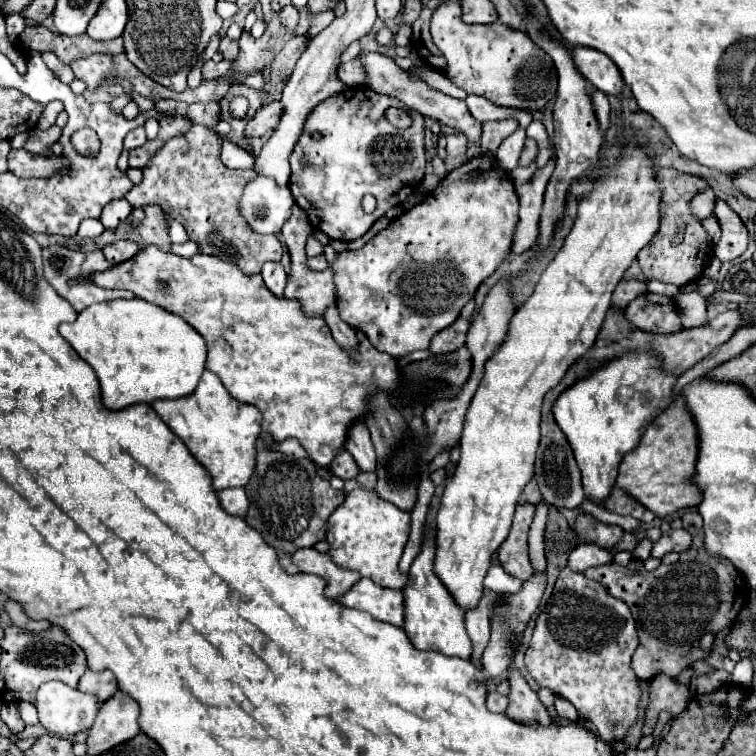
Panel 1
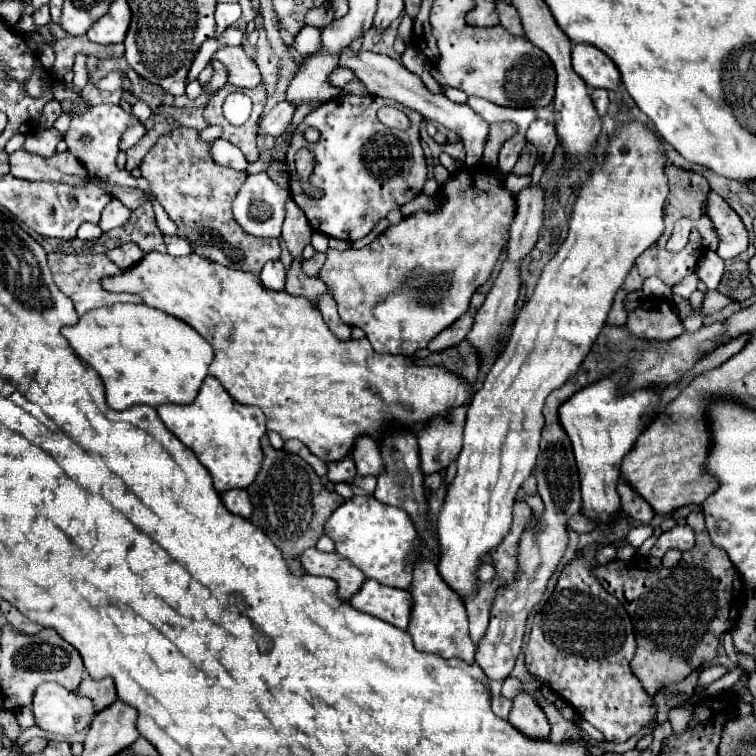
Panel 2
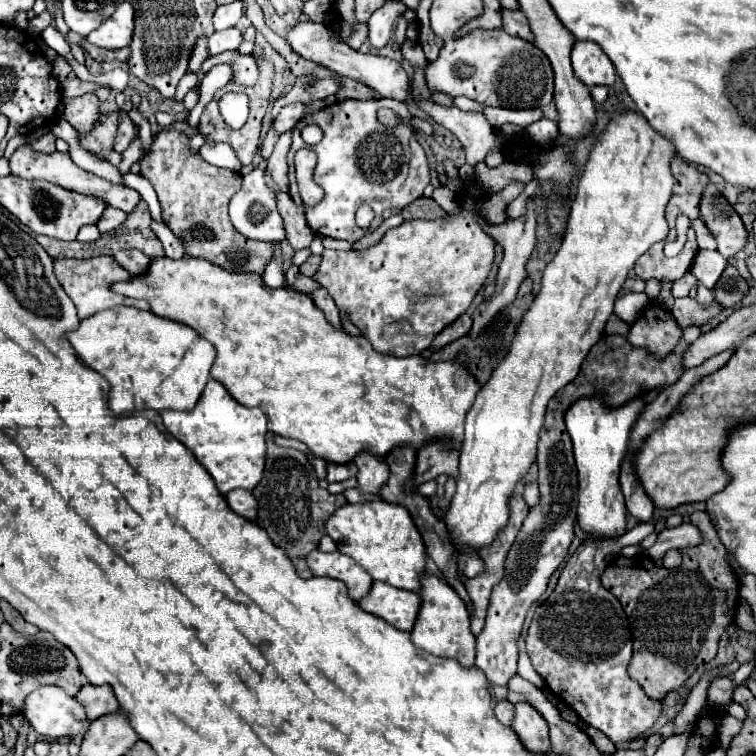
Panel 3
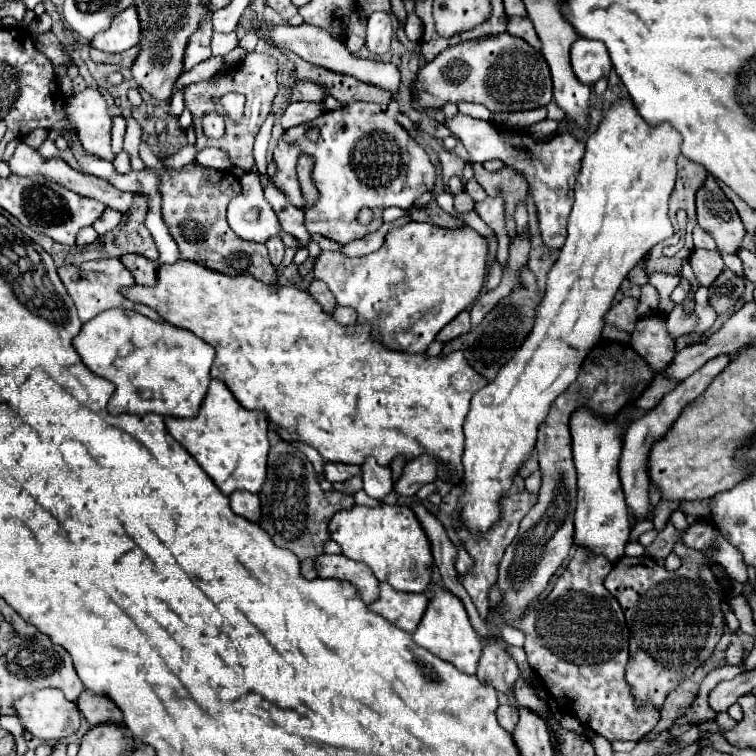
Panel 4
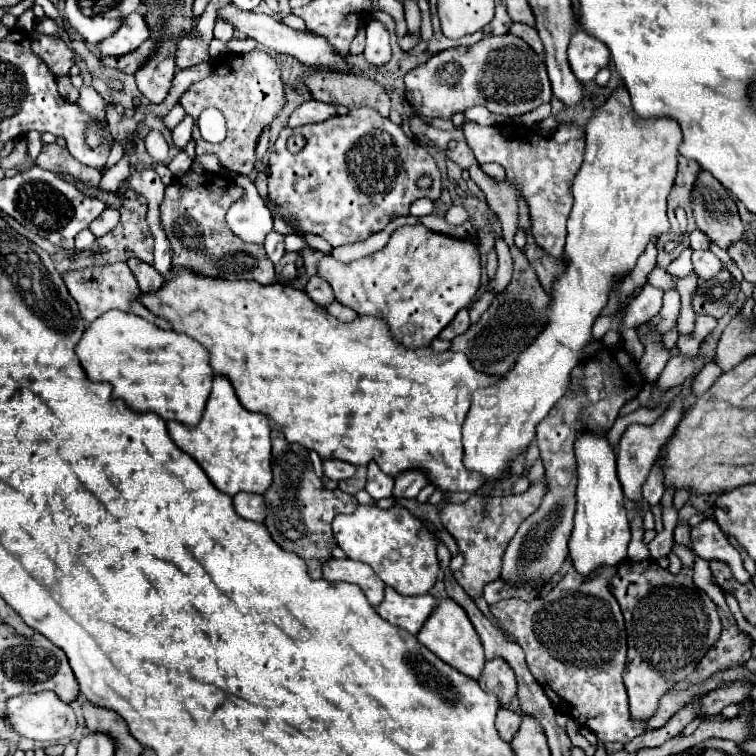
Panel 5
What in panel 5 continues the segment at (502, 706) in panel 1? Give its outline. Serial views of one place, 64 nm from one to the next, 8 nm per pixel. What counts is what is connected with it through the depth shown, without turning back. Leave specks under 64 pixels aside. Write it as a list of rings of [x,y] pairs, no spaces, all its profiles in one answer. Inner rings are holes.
[[[498,708],[498,716],[496,716],[496,728],[500,732],[500,736],[504,740],[512,740],[512,736],[516,734],[520,726],[520,714],[510,710],[510,708]]]

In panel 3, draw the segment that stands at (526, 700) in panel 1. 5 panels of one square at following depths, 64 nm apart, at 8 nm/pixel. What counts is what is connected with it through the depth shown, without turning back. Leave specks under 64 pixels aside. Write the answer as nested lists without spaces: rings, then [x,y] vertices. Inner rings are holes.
[[[518,702],[512,730],[520,736],[526,748],[532,752],[548,752],[550,740],[548,740],[548,724],[542,718],[542,714],[528,702]]]

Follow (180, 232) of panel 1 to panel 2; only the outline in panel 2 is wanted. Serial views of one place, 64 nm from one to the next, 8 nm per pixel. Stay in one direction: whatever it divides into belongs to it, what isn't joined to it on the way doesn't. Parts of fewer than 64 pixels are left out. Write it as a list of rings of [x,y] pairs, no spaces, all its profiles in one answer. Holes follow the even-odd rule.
[[[154,204],[154,212],[156,212],[156,220],[158,220],[158,226],[164,234],[170,234],[170,236],[178,236],[178,228],[176,224],[172,224],[172,220],[168,218],[168,214],[164,212],[164,208],[160,204]]]

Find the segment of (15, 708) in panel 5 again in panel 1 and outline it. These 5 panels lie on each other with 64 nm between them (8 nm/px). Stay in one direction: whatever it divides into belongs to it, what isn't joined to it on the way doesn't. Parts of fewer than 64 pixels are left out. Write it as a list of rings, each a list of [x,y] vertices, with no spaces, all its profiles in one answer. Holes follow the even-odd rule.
[[[52,680],[38,688],[36,708],[40,724],[48,732],[66,736],[88,730],[100,710],[100,702],[92,694]]]

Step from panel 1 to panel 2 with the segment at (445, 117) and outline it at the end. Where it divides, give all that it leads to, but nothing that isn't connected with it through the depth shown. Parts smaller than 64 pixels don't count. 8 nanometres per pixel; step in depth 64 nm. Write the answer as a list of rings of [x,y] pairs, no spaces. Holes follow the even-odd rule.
[[[346,48],[342,52],[342,56],[340,56],[340,64],[338,66],[354,70],[358,80],[362,80],[362,84],[366,86],[366,90],[370,94],[382,96],[382,98],[392,98],[392,100],[404,104],[406,108],[412,108],[412,110],[420,112],[425,120],[438,122],[438,124],[454,130],[460,136],[460,140],[464,142],[466,166],[478,166],[482,162],[482,150],[484,150],[484,142],[486,142],[486,136],[488,136],[488,122],[484,122],[478,114],[474,114],[474,110],[468,104],[458,104],[458,102],[448,100],[444,94],[430,92],[424,86],[424,82],[420,80],[420,76],[412,74],[398,60],[394,60],[390,56],[384,56],[384,54],[376,54],[376,52],[352,54]]]

